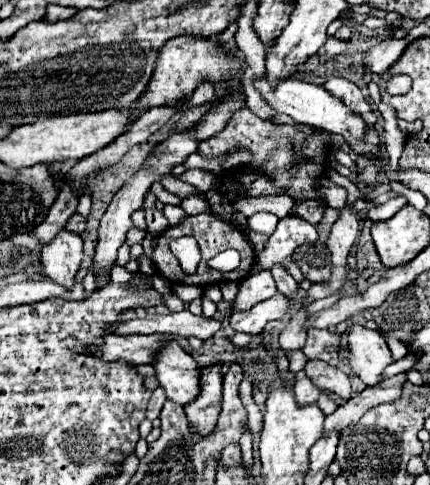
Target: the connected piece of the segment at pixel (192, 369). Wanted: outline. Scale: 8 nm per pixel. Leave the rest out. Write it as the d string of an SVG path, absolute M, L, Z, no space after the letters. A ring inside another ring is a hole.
M171 340L163 346L163 350L157 354L153 366L157 372L155 376L157 376L159 384L165 388L169 400L173 400L177 404L187 404L199 396L199 392L201 392L201 368L193 360L193 356L187 354L175 340Z

